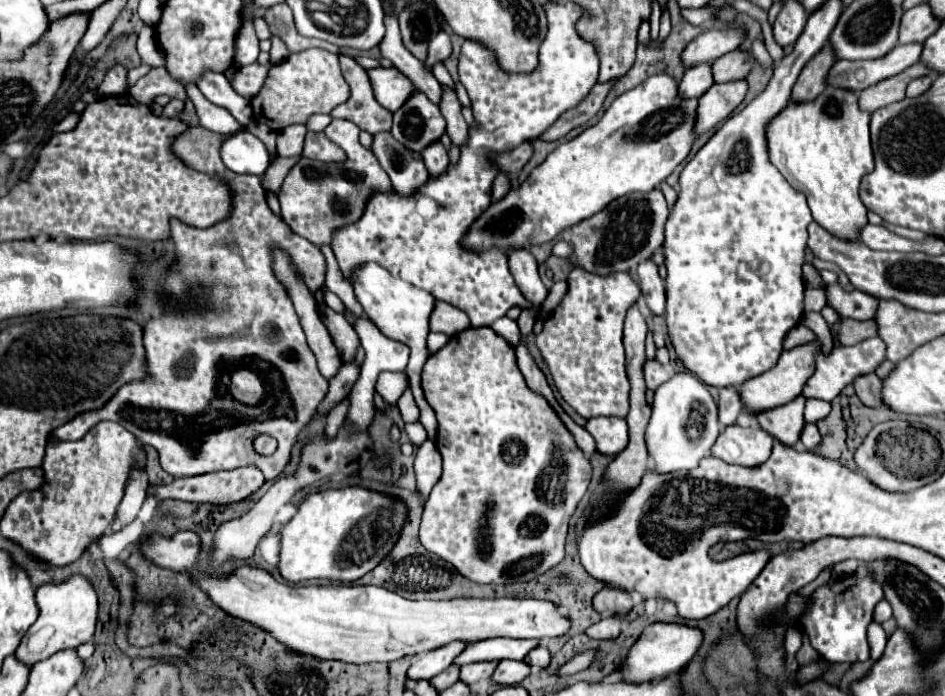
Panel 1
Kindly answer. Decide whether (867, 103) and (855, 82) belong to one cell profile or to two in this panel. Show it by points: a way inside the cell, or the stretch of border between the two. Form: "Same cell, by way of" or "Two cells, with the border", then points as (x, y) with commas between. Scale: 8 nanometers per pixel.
Two cells, with the border (858, 93), (896, 74)

